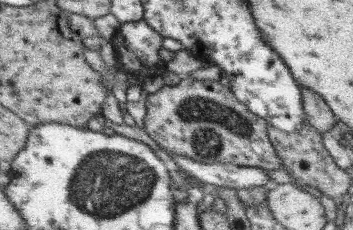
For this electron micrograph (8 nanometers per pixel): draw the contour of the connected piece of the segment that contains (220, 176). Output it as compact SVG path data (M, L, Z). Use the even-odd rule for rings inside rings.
M185 154L171 156L179 169L205 184L236 190L261 185L273 187L263 168L241 167L231 162L201 162Z

